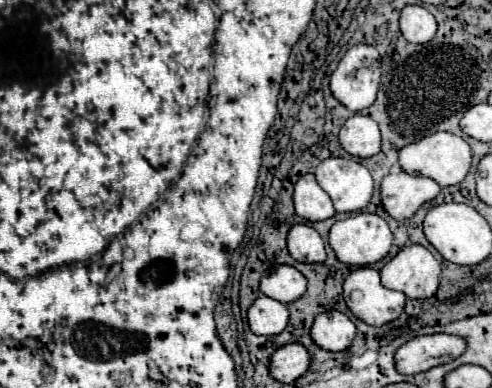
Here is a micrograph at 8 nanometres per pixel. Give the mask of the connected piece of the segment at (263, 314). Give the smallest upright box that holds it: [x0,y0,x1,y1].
[248,296,288,336]

